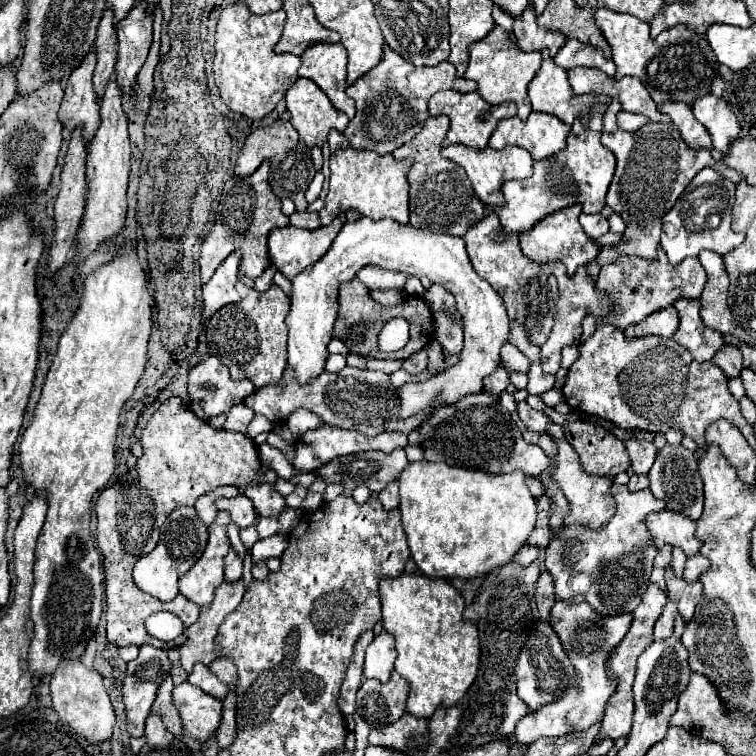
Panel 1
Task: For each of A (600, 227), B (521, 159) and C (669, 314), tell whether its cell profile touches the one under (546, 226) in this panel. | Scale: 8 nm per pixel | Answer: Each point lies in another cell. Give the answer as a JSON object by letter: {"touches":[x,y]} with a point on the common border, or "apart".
{"A":{"touches":[583,228]},"B":"apart","C":"apart"}

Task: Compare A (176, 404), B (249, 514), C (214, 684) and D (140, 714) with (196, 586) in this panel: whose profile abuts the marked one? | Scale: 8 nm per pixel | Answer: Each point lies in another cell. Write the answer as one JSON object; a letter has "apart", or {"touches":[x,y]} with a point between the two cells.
{"A":{"touches":[189,599]},"B":{"touches":[228,512]},"C":"apart","D":"apart"}

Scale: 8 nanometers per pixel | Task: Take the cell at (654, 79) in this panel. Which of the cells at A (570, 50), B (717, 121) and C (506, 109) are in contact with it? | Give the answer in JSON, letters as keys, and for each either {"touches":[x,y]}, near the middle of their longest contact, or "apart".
{"A":{"touches":[615,66]},"B":{"touches":[700,97]},"C":"apart"}

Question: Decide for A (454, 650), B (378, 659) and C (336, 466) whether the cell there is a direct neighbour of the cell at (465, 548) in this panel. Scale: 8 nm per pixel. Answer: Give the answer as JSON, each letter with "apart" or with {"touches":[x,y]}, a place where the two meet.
{"A":{"touches":[433,577]},"B":"apart","C":{"touches":[402,471]}}

